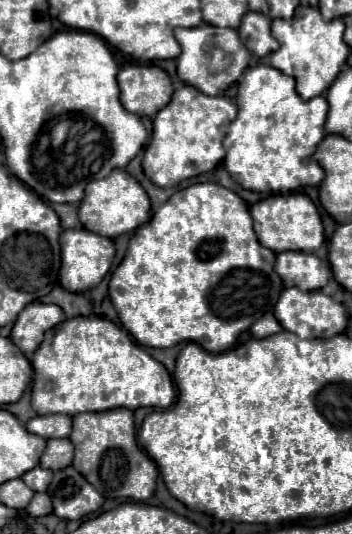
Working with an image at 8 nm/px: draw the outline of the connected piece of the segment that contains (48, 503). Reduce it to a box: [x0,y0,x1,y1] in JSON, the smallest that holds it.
[26,494,52,516]

